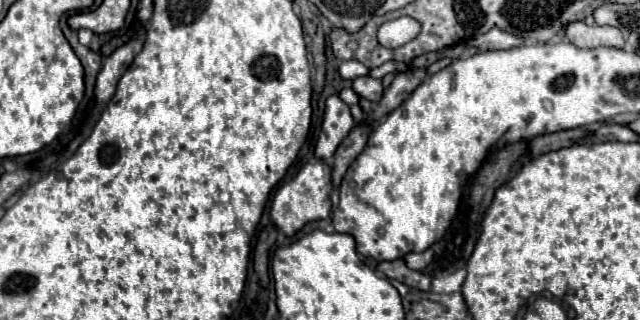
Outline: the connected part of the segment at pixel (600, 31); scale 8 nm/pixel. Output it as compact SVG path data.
M571 22L565 26L567 40L577 48L597 48L615 46L623 48L623 34L615 26L589 26L585 22Z

